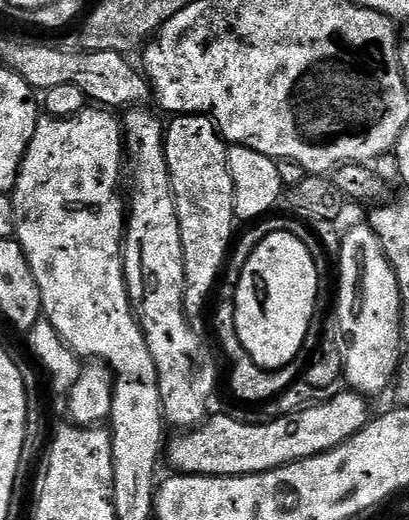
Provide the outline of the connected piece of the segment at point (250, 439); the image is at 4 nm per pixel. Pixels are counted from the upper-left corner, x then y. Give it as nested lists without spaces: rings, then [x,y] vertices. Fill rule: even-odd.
[[[338,391],[328,401],[274,416],[274,421],[266,425],[252,425],[233,417],[210,416],[204,423],[178,432],[178,437],[168,442],[167,461],[169,457],[170,463],[177,468],[174,470],[181,475],[242,477],[248,473],[266,473],[293,461],[314,457],[316,453],[328,453],[352,439],[371,420],[369,405],[365,401],[368,400],[356,391]]]

